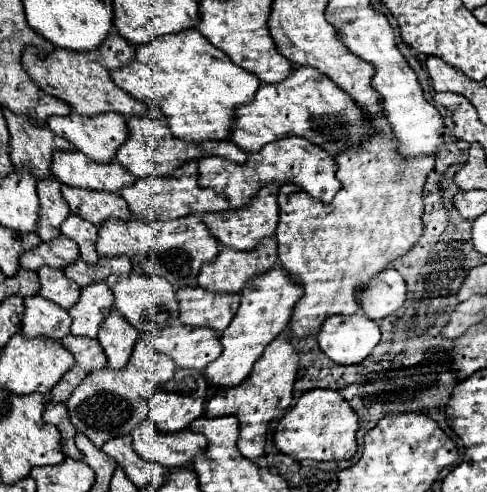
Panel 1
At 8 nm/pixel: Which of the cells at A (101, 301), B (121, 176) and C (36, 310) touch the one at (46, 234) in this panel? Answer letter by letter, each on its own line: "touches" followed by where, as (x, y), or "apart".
A: apart
B: touches (58, 179)
C: apart

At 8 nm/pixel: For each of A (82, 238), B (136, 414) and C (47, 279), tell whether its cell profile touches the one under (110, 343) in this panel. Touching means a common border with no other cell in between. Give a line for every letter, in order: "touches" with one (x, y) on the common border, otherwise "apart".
A: apart
B: touches (129, 356)
C: apart

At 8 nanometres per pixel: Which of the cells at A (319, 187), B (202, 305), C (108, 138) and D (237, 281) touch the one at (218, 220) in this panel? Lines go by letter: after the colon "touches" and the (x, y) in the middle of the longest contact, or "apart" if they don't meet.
A: touches (254, 195)
B: apart
C: apart
D: touches (247, 251)

